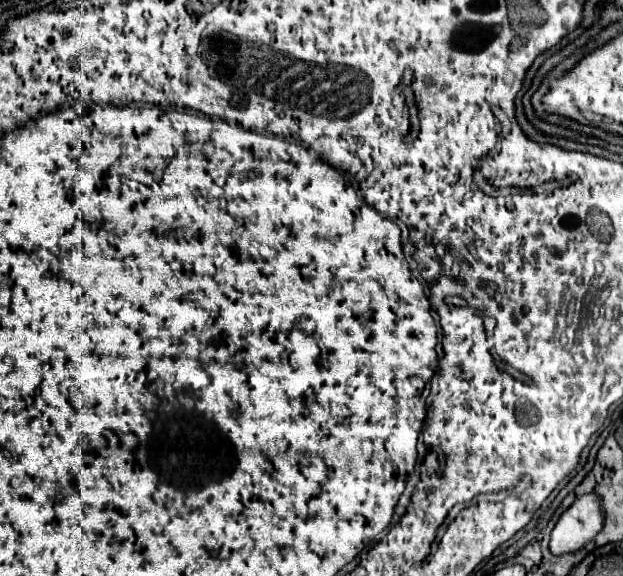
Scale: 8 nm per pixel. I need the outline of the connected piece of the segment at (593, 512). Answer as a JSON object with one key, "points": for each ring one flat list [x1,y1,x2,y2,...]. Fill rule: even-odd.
{"points":[[598,493,580,495,570,505,552,529,548,549,552,555,566,555,582,551,590,545,604,527,602,497]]}

